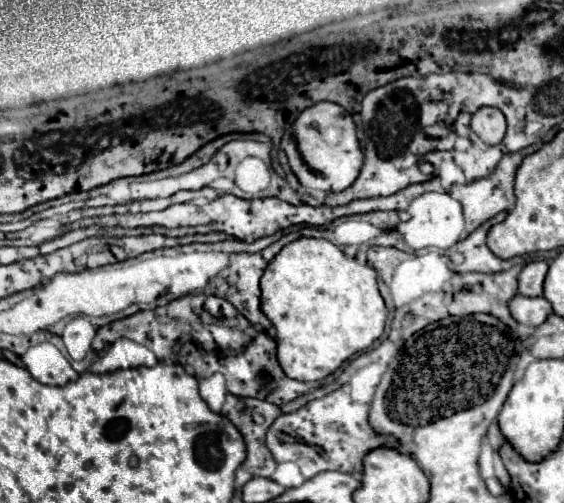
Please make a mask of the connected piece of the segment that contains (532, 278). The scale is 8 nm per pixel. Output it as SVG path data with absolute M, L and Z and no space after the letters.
M544 260L526 264L518 276L518 292L522 296L542 296L546 272L548 272L548 264Z

